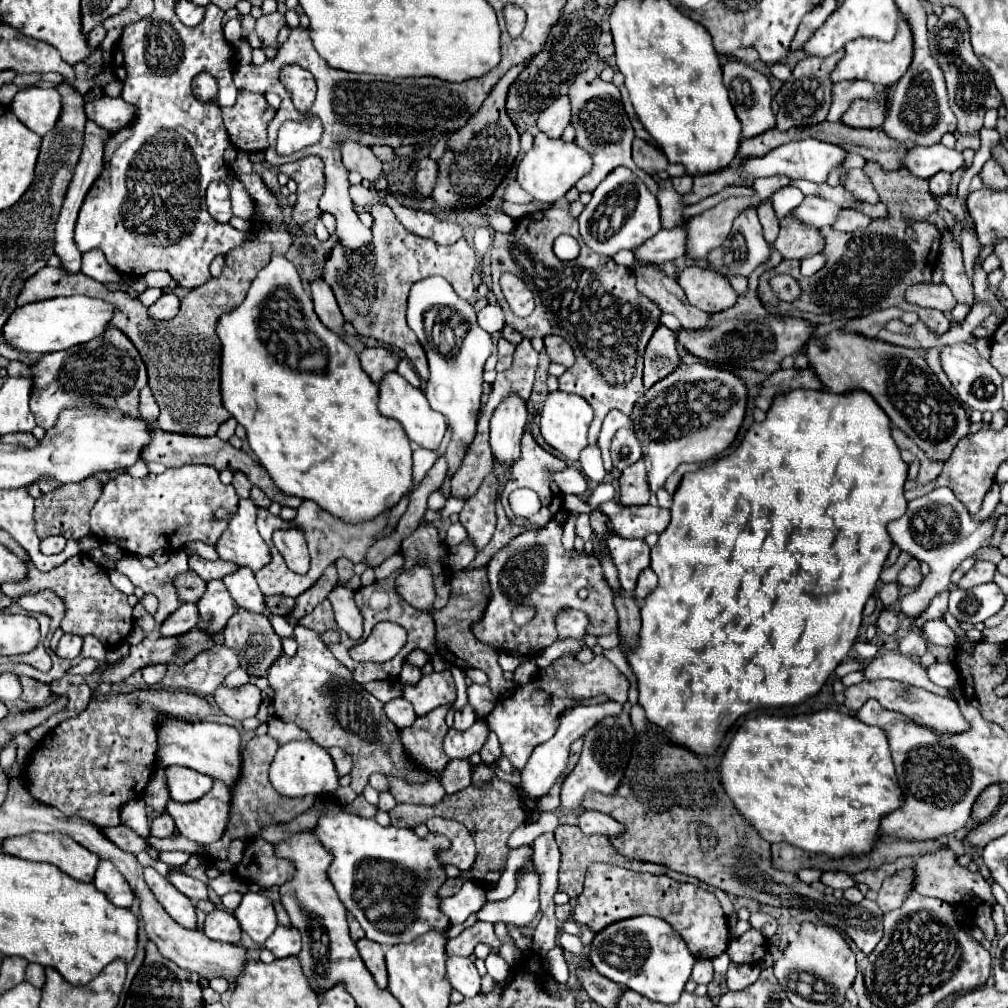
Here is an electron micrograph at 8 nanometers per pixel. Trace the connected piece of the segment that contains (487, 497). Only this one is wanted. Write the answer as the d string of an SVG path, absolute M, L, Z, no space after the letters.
M491 473L483 479L479 491L465 501L465 507L459 513L459 523L467 531L467 539L481 551L493 537L495 531L495 501L499 481Z

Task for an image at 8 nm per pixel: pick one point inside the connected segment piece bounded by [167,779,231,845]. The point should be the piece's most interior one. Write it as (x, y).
(203, 821)

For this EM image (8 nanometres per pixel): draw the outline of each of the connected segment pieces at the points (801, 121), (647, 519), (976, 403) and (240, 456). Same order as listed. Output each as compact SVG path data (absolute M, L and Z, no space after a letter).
M842 48L825 59L809 57L809 59L801 59L795 65L793 77L787 83L783 83L783 87L775 95L775 101L779 103L777 127L781 131L791 129L791 127L807 127L807 125L815 125L815 123L825 121L827 111L829 111L829 103L831 103L831 85L833 85L829 79L829 71L833 71L833 67L837 65L837 61L843 57L844 53L845 50Z
M615 501L601 505L601 511L611 519L613 531L625 539L645 539L649 533L663 533L671 521L671 511L653 505L623 507Z
M957 343L957 345L951 345L951 347L943 347L943 351L941 351L941 367L947 373L951 385L955 387L959 399L967 407L977 409L977 411L991 411L991 413L1001 409L1001 405L1003 405L1001 375L991 363L981 359L981 355L977 353L975 345Z
M151 429L149 431L151 435L151 441L149 445L143 447L139 459L143 461L155 461L155 463L163 463L165 467L181 467L185 463L207 463L207 465L215 465L219 471L221 469L231 469L231 471L243 471L249 481L253 485L257 485L259 489L265 491L265 495L269 495L271 501L277 501L281 505L289 505L289 507L299 507L301 505L301 499L299 497L293 497L293 495L287 495L283 493L281 489L275 487L273 479L269 477L269 473L259 465L255 463L247 453L243 453L241 449L237 451L231 443L227 441L221 441L219 437L195 437L195 435L181 435L181 433L167 433L167 431L161 431L161 429Z

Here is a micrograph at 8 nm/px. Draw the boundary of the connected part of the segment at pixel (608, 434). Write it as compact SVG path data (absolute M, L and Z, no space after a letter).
M611 409L609 415L605 417L603 421L603 427L601 427L601 435L599 435L599 447L601 447L601 453L603 453L603 463L605 463L605 469L607 473L611 473L613 465L611 465L611 457L609 457L609 447L611 447L611 439L615 435L617 429L625 427L629 423L629 417L625 413L621 413L619 409Z

